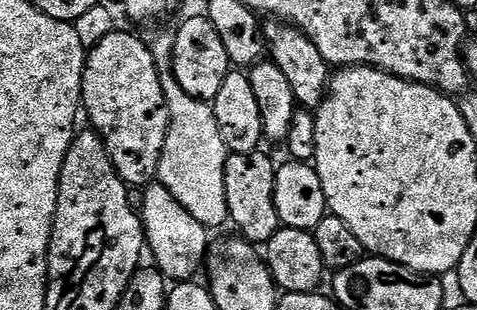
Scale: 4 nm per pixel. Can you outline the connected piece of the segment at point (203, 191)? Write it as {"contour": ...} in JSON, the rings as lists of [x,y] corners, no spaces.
{"contour":[[[169,31],[160,33],[152,40],[150,53],[158,63],[160,82],[170,115],[157,183],[164,185],[197,222],[202,223],[206,229],[215,230],[222,223],[225,225],[230,218],[228,198],[224,194],[224,166],[228,153],[224,138],[220,138],[220,126],[216,126],[216,114],[207,101],[192,98],[192,94],[184,94],[184,90],[180,90],[180,82],[176,82],[173,69],[174,38]]]}

